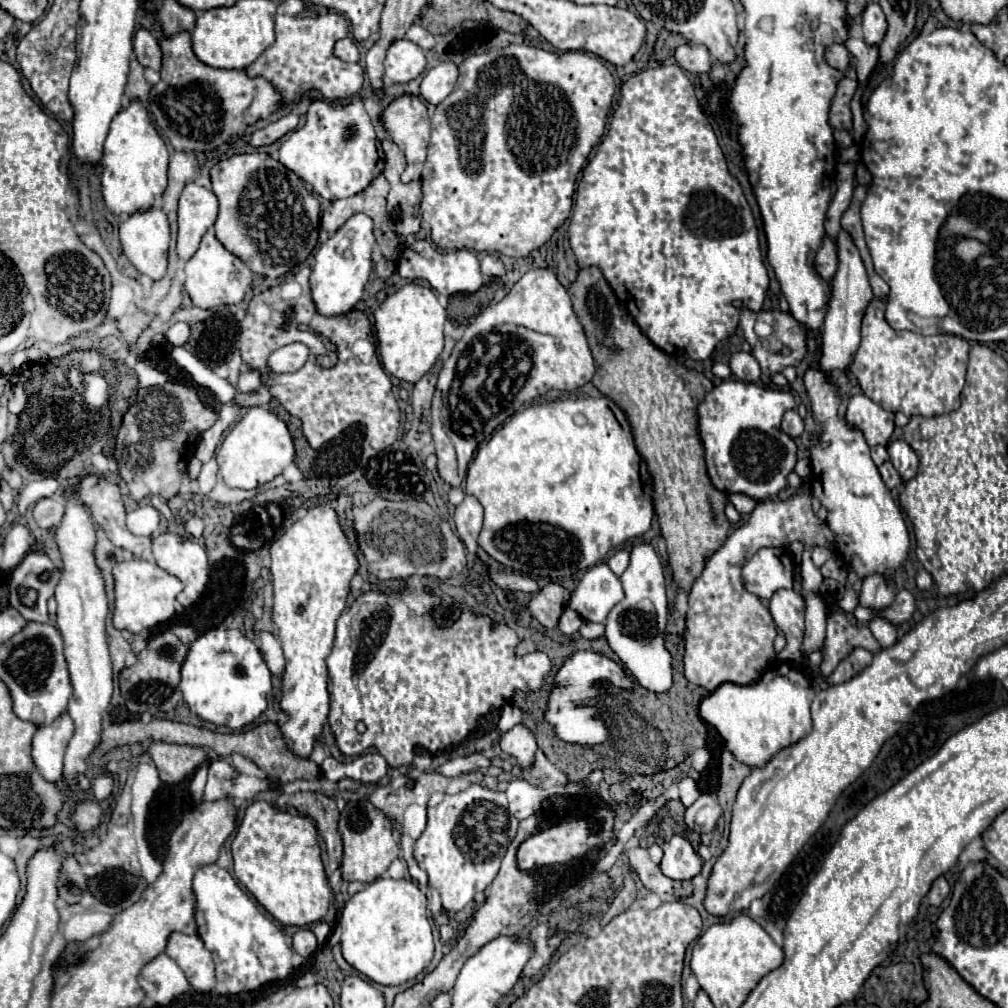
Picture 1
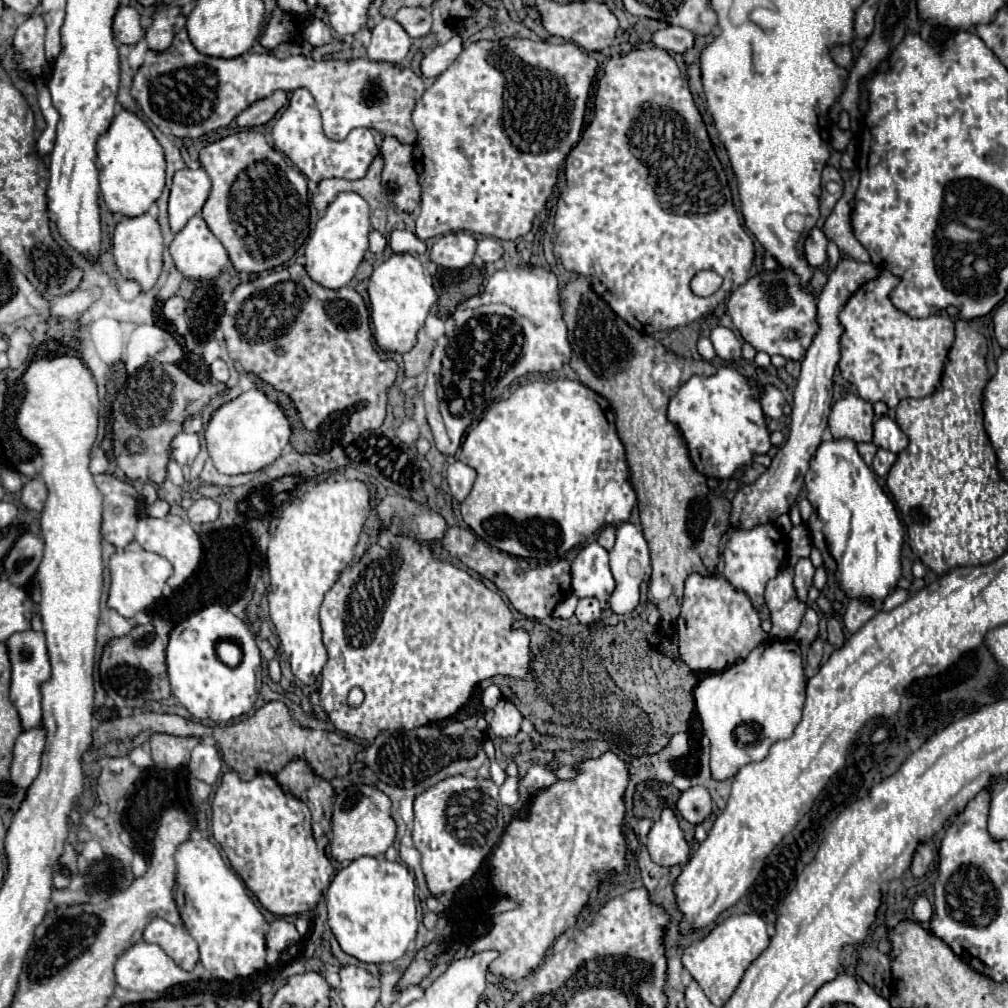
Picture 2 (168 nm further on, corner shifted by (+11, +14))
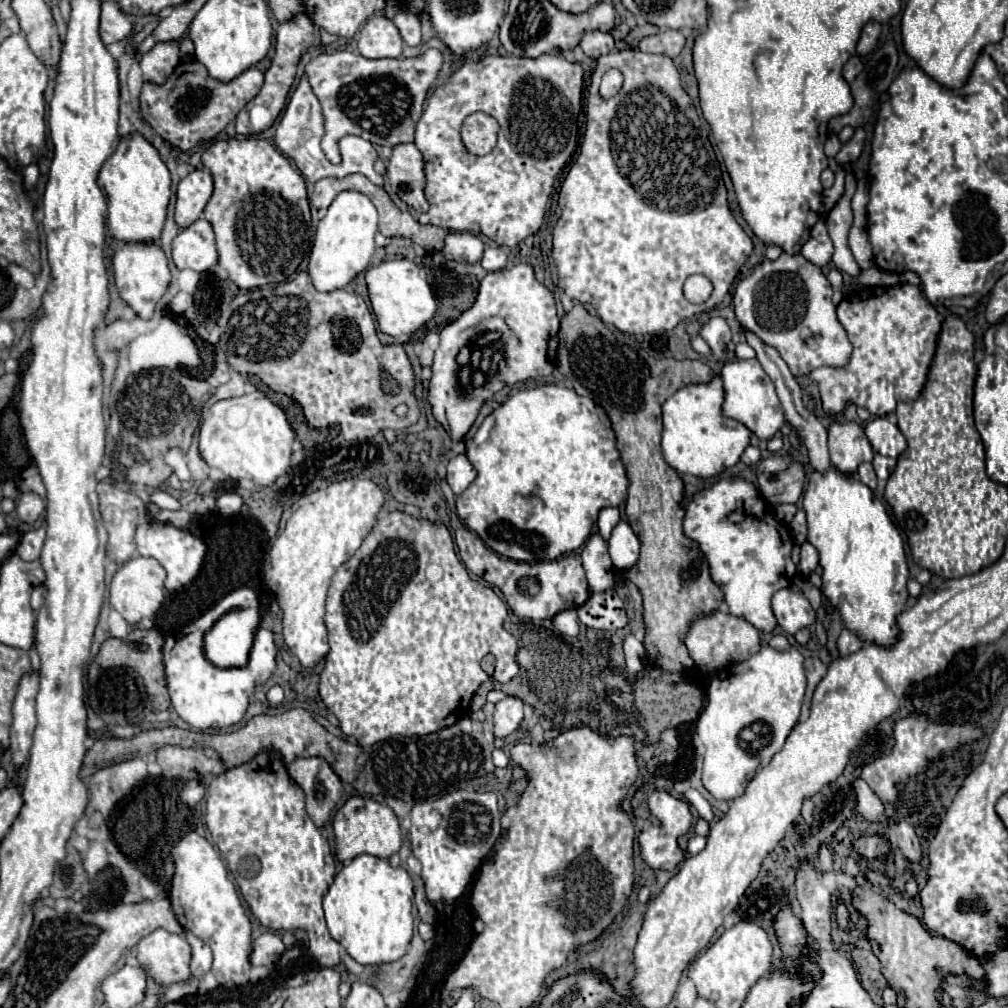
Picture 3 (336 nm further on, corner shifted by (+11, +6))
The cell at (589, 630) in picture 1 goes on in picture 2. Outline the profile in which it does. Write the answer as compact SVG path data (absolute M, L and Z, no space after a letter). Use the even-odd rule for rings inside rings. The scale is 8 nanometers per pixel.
M582 598L576 608L576 616L580 622L590 624L602 616L602 604L596 598Z

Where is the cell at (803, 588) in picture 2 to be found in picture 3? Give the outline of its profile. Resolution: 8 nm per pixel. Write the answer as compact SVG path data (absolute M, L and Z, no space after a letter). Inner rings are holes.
M804 542L800 546L800 574L804 578L810 578L810 574L816 570L816 566L818 566L816 548L810 542Z

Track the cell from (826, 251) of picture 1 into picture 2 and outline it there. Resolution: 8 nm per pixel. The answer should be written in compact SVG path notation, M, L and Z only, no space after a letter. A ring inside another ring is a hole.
M814 226L810 236L806 238L806 246L804 246L806 260L808 260L810 266L816 268L816 266L824 264L824 260L826 260L826 246L828 246L828 240L826 240L824 232Z

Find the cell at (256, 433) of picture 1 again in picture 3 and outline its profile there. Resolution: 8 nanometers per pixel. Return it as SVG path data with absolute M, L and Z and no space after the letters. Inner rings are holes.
M254 390L240 398L220 400L210 408L210 414L200 428L200 454L208 466L222 470L232 480L252 480L260 486L270 486L286 472L294 438L296 434L282 408Z

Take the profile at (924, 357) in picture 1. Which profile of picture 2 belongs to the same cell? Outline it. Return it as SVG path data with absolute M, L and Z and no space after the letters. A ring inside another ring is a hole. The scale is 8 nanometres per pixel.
M884 270L878 278L860 286L838 314L838 322L844 328L838 362L842 378L856 386L860 398L884 402L890 410L902 398L924 398L938 388L948 348L954 342L954 322L946 314L910 318L892 306L890 294L896 282L900 278Z

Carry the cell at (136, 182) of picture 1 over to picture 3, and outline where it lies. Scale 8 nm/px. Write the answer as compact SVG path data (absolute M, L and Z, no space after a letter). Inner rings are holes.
M140 134L122 136L114 154L104 162L98 174L98 186L104 190L108 213L107 229L122 242L154 242L158 240L166 208L170 202L170 172L164 166L158 150Z

